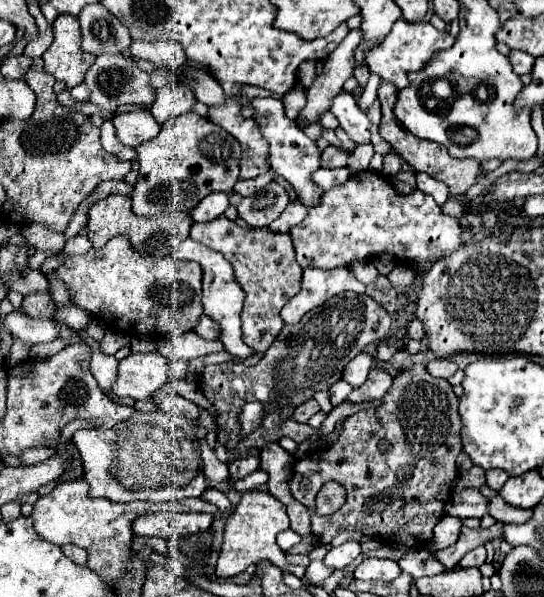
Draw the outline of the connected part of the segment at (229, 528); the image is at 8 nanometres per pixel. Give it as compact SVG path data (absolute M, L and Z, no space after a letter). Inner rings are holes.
M253 489L253 491L247 491L243 497L241 497L241 503L235 507L233 515L229 515L227 519L227 525L225 525L225 535L223 535L223 547L221 547L221 553L219 553L219 561L217 561L217 577L233 577L233 575L239 575L243 573L249 565L255 565L259 563L261 559L269 559L273 561L279 569L283 571L289 571L295 576L301 578L306 571L305 566L293 566L285 559L285 553L279 549L275 537L277 533L281 531L287 531L289 529L289 517L287 517L287 509L285 505L275 499L271 493L267 491L261 491L261 489Z

